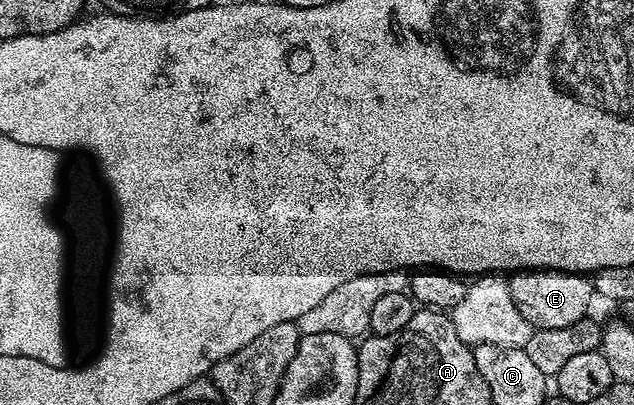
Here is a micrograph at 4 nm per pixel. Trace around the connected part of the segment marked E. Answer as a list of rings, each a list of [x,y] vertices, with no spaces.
[[[556,269],[516,271],[510,274],[507,286],[513,295],[513,303],[517,303],[517,311],[521,311],[521,315],[525,315],[535,329],[569,327],[569,323],[577,323],[582,317],[588,316],[587,308],[593,300],[592,282],[586,276],[559,273]]]

